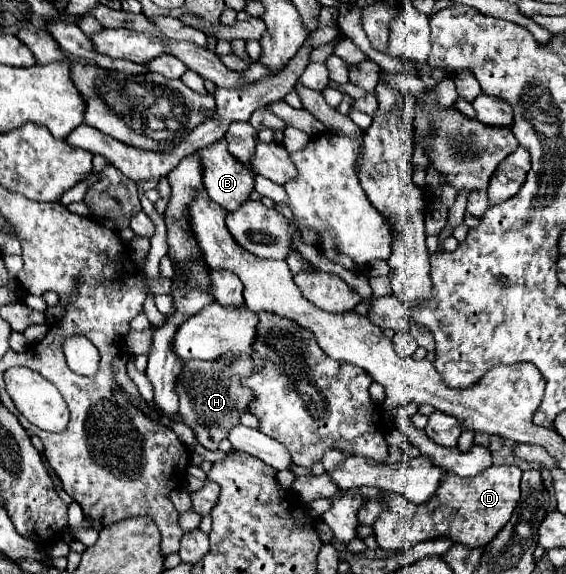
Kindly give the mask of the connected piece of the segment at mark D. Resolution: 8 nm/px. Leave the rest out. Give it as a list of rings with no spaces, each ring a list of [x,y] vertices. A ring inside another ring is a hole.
[[[493,465],[477,477],[459,477],[455,473],[447,473],[445,477],[447,479],[443,479],[435,497],[421,505],[413,505],[397,493],[385,495],[387,509],[373,523],[375,539],[381,549],[401,551],[421,541],[439,537],[449,537],[455,543],[461,543],[471,549],[485,547],[505,527],[515,507],[519,505],[521,469],[515,465]]]

